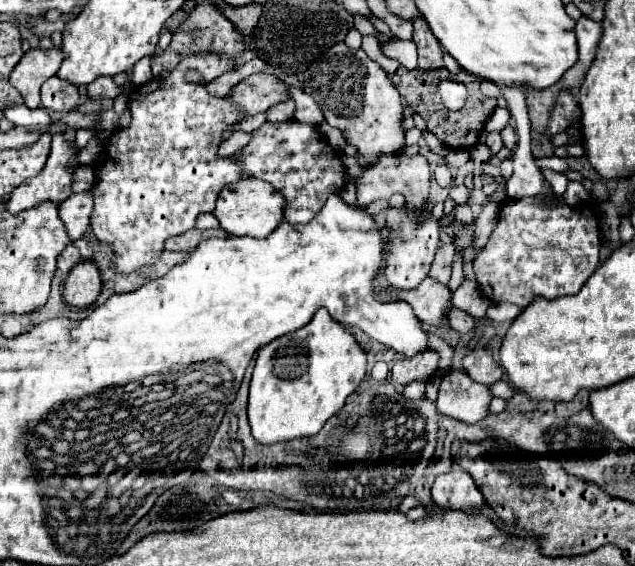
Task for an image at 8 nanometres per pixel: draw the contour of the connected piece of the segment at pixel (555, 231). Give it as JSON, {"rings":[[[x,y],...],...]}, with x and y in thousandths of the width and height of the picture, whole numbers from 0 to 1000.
{"rings":[[[852,346],[802,357],[789,367],[783,399],[748,459],[751,502],[773,534],[805,534],[830,544],[846,523],[874,530],[915,512],[943,466],[946,413],[934,371],[855,364]]]}

